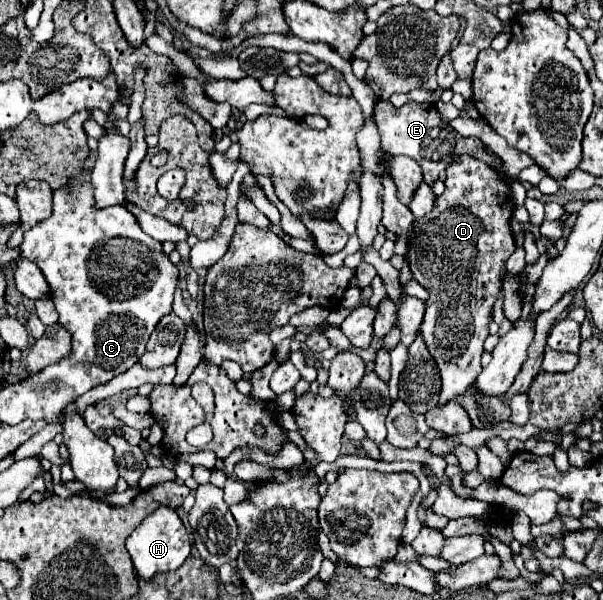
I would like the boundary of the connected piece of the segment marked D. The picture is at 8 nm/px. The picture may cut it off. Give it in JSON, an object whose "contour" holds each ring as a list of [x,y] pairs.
{"contour":[[[462,154],[446,168],[444,186],[446,190],[434,200],[434,208],[420,220],[414,220],[408,234],[412,278],[428,290],[420,332],[440,368],[440,404],[458,398],[482,370],[480,356],[488,336],[492,306],[500,296],[506,260],[516,250],[510,230],[514,202],[500,170]]]}

